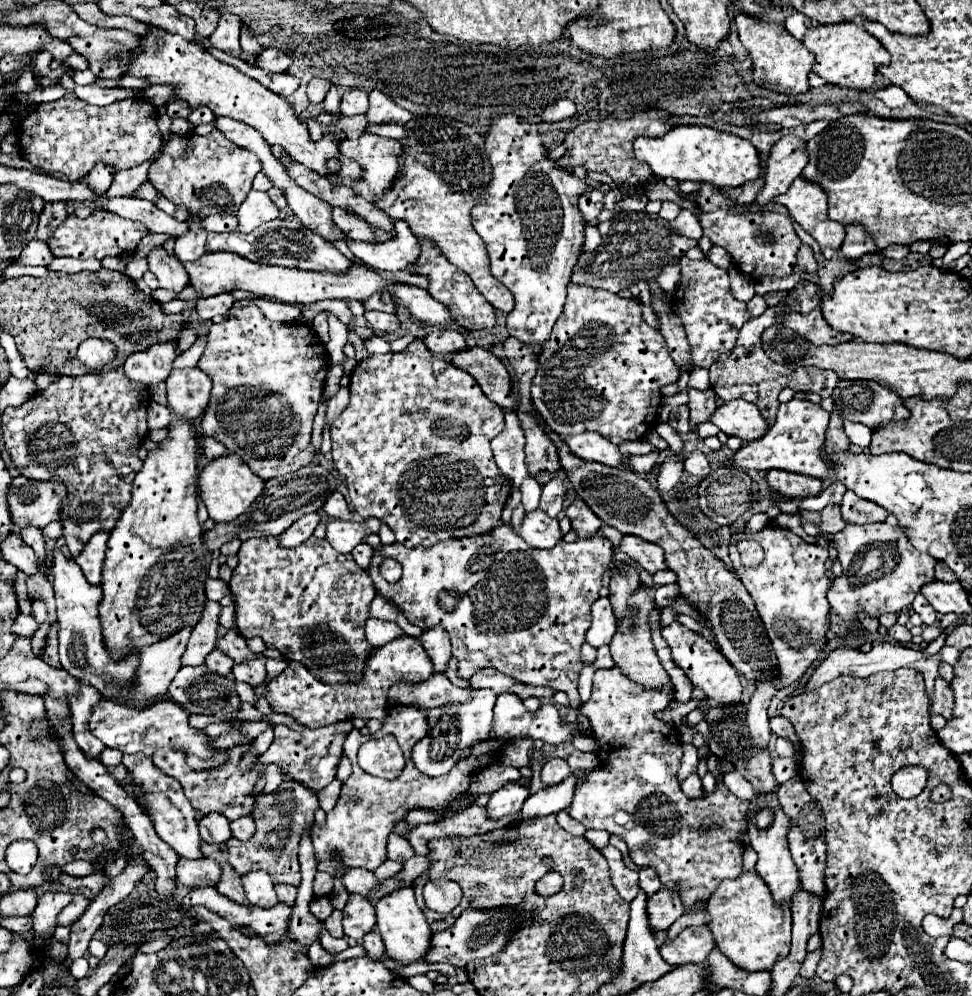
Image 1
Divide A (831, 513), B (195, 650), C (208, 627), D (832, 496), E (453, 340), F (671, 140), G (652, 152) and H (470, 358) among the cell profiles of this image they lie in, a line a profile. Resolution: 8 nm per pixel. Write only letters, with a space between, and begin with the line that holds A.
A
B C
D
E
F G
H

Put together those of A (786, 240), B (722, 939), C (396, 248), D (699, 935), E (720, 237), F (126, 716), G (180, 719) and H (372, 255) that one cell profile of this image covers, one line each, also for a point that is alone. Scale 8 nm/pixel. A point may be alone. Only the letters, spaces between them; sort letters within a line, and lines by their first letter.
A E
B
C H
D
F G

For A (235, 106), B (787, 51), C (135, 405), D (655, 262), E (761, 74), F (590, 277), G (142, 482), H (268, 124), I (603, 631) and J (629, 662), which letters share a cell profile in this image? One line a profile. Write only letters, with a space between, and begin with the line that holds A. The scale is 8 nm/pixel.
A H
B E
C
D F
G
I
J

